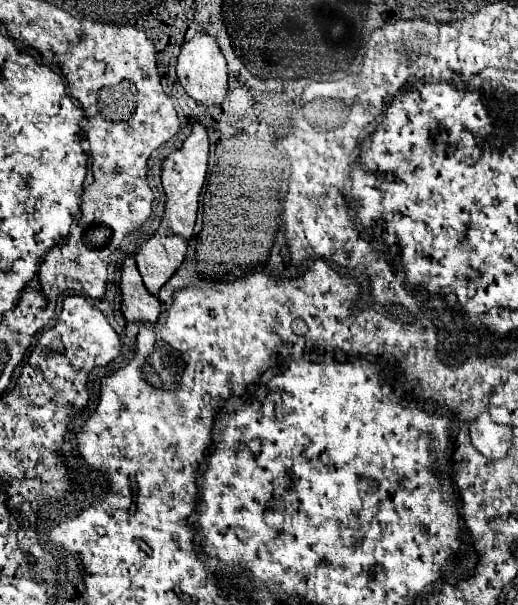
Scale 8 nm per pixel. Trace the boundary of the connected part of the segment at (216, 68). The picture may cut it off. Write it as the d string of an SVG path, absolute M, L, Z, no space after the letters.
M198 33L190 41L184 43L178 63L176 63L176 73L186 89L186 93L196 99L202 105L220 105L224 101L226 89L228 89L228 69L226 69L226 59L216 43L216 39L208 33Z

